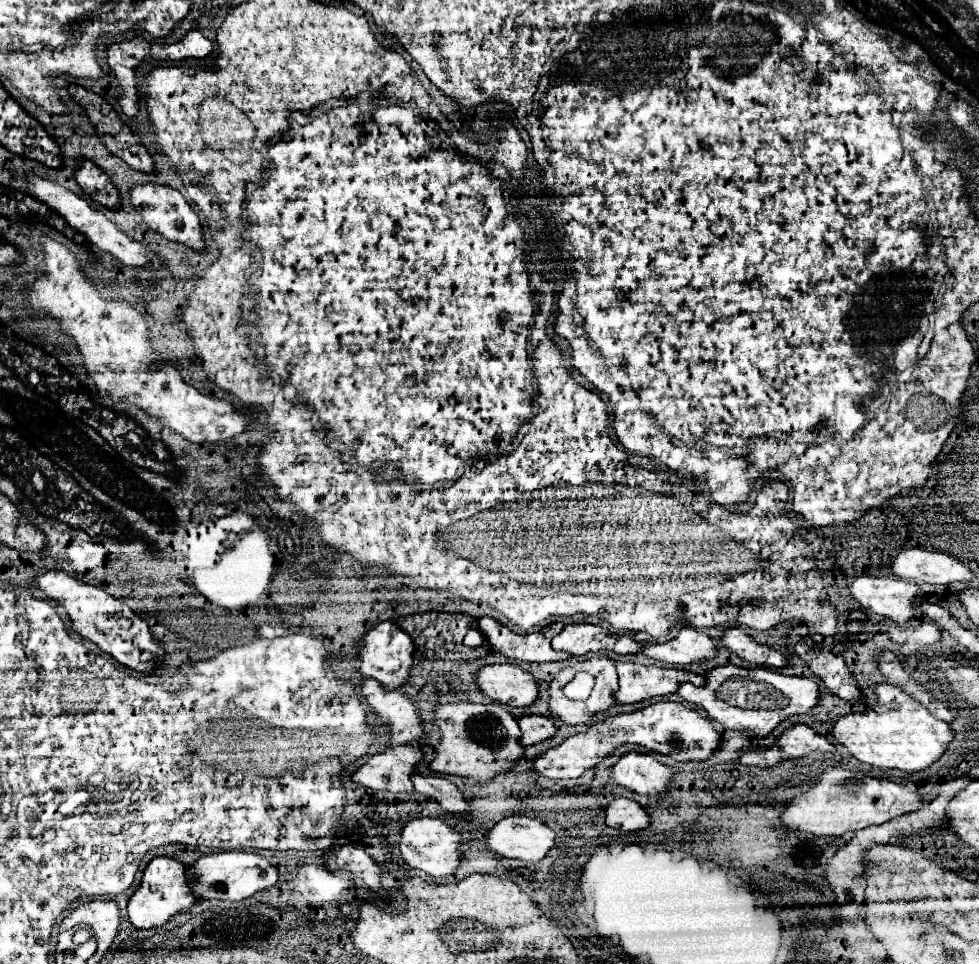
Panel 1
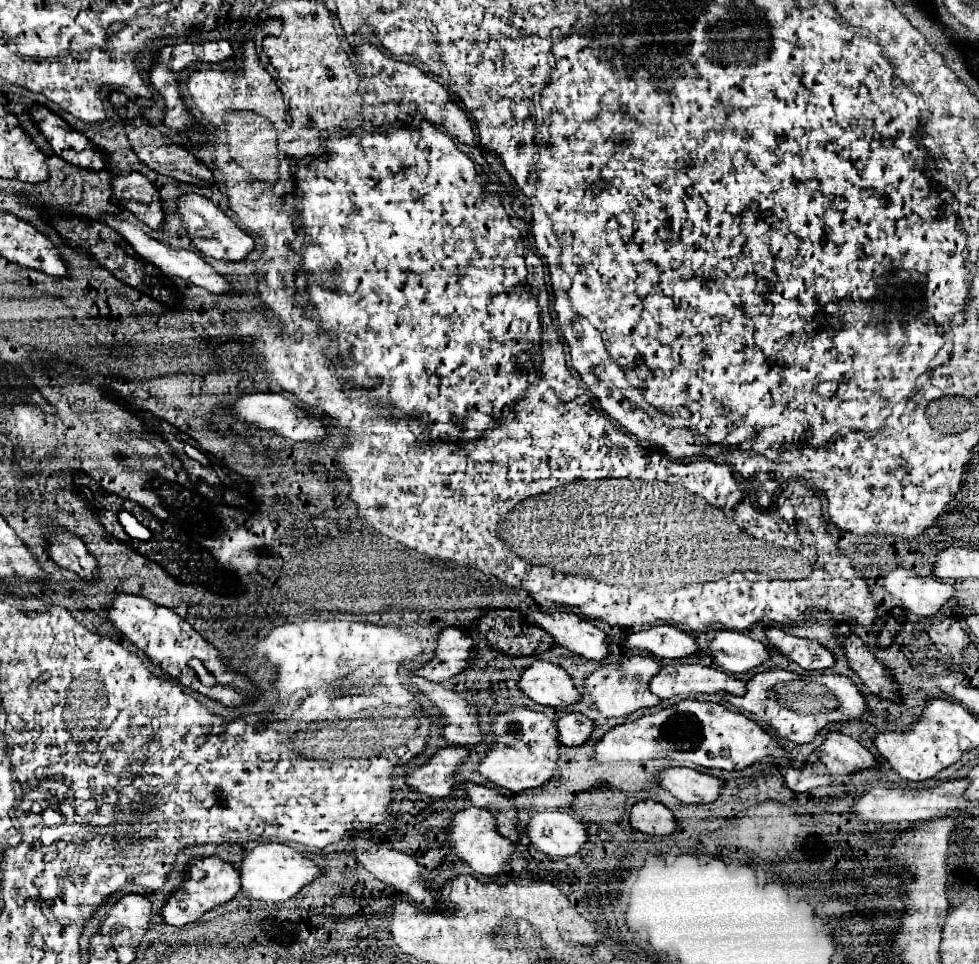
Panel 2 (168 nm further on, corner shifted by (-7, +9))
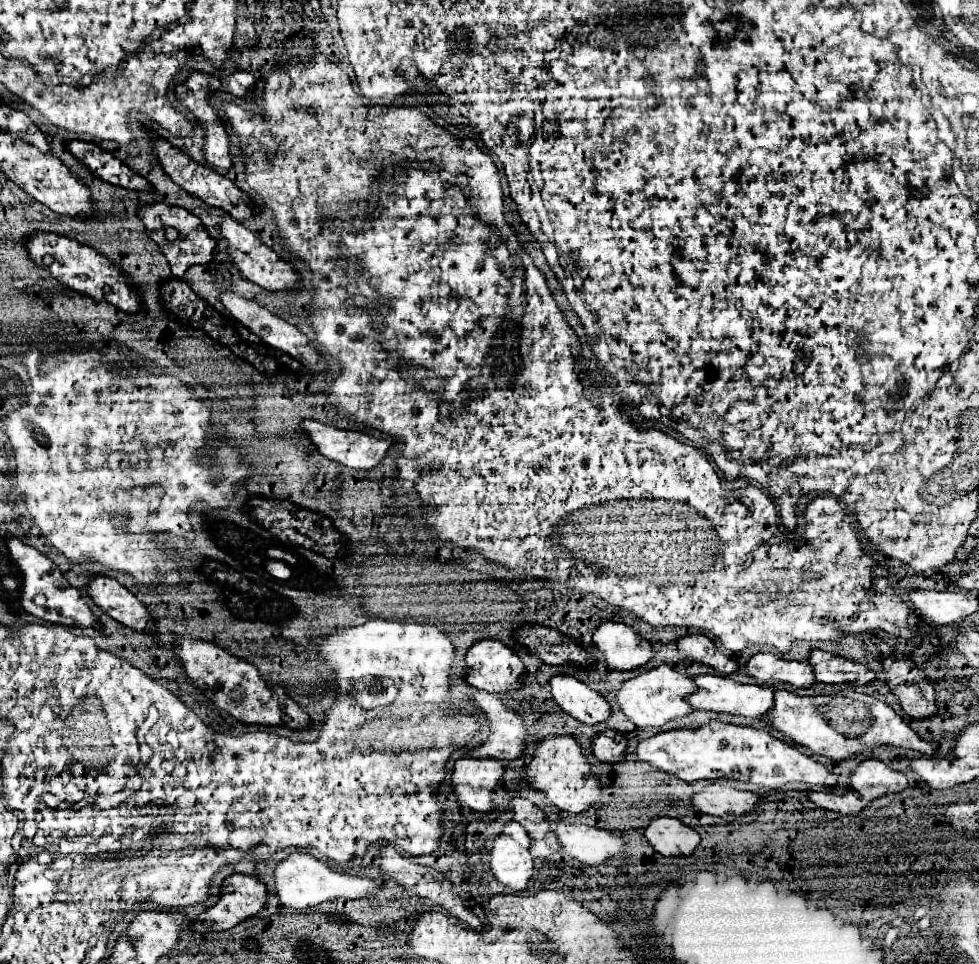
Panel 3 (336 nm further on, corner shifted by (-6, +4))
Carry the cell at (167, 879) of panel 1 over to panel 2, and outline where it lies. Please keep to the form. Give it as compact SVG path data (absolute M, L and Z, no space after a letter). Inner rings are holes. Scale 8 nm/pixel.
M208 856L208 858L190 858L188 862L190 868L200 868L204 872L204 876L200 880L192 878L190 874L182 878L182 886L176 888L162 904L160 908L160 916L166 924L172 926L184 926L190 924L194 920L198 920L206 910L216 908L228 900L232 900L240 888L240 878L236 876L236 868L224 860L220 860L218 856Z

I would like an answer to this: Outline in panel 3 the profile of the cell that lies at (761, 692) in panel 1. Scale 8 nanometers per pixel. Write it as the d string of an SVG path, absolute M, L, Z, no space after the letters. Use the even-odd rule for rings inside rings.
M843 689L835 695L821 697L799 697L789 691L775 691L775 707L771 709L771 717L767 717L767 725L789 735L797 745L809 749L807 753L825 755L837 763L847 761L867 749L885 745L913 749L925 755L937 753L937 749L923 741L887 703L853 689Z

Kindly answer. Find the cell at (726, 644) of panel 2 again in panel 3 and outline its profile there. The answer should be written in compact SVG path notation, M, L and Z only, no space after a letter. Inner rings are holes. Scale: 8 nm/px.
M771 653L753 655L747 661L745 671L763 685L789 683L795 689L809 689L817 683L813 667L807 661L787 661Z

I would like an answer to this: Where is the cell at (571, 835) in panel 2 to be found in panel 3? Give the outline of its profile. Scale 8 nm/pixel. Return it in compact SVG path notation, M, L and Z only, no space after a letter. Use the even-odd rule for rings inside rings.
M559 825L555 833L563 851L587 865L601 865L607 859L621 857L625 853L625 839L615 837L607 829L589 825Z

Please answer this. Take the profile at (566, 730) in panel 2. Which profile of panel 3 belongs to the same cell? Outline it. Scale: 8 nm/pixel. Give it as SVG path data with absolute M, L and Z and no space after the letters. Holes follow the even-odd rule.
M605 731L593 739L591 749L597 759L607 763L619 763L627 753L627 741L625 735L619 731Z

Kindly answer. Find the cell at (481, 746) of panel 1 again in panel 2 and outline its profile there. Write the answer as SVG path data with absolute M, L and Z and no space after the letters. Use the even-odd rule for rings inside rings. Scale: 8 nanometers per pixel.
M512 706L510 712L490 714L496 720L508 722L508 734L512 734L512 744L496 742L480 756L480 776L490 780L496 786L508 788L512 792L520 792L526 788L542 786L554 770L554 762L558 758L558 742L556 742L556 726L554 720L544 712L534 712L530 708Z

